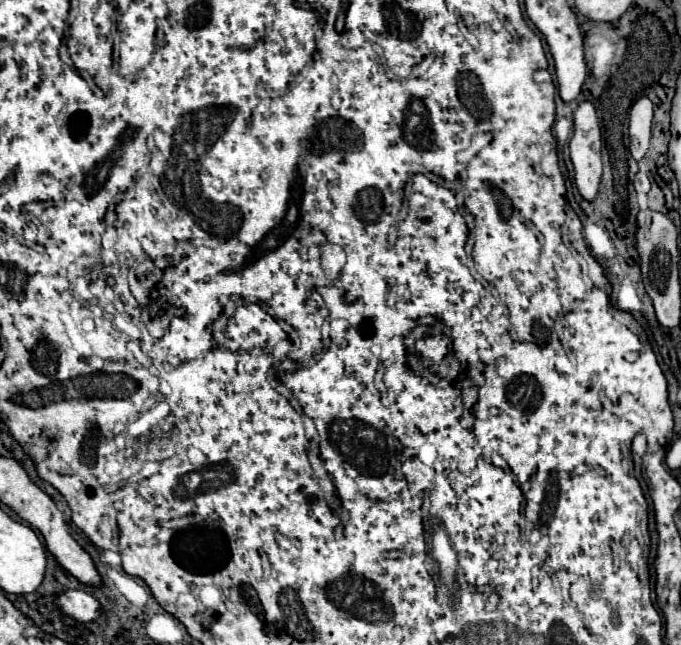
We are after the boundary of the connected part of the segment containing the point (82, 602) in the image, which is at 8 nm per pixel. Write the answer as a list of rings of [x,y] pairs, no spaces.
[[[66,590],[56,596],[56,606],[76,622],[94,622],[100,615],[98,600],[82,590]]]

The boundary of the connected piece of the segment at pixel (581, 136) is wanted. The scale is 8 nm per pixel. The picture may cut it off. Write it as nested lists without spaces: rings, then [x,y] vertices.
[[[580,102],[574,112],[574,136],[570,140],[570,160],[574,164],[576,188],[586,200],[594,200],[602,176],[602,132],[596,108]]]

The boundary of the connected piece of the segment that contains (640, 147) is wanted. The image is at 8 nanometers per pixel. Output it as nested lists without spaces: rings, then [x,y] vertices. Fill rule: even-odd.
[[[640,96],[630,110],[630,152],[636,160],[642,160],[648,152],[646,144],[650,144],[652,114],[654,104],[648,96]]]

